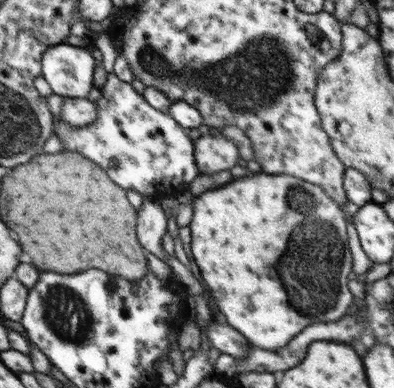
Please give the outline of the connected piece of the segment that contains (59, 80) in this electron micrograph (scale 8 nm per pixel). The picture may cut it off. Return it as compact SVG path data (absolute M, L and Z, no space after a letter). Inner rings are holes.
M58 44L44 51L43 78L62 98L87 98L93 89L95 59L87 47Z

